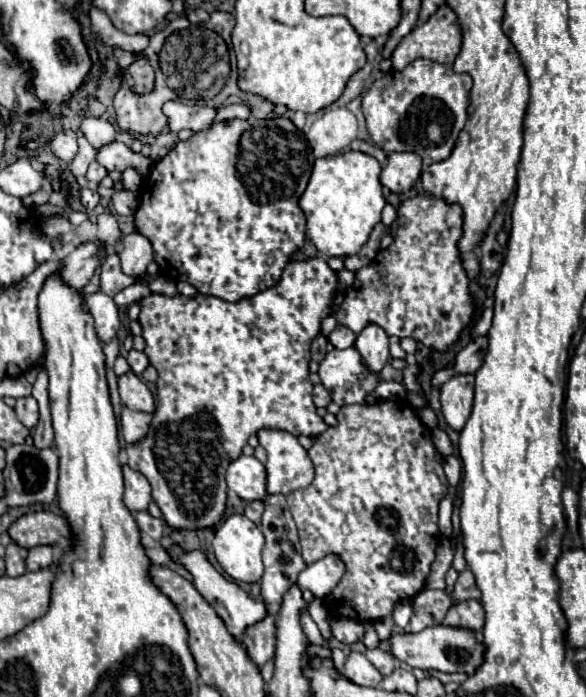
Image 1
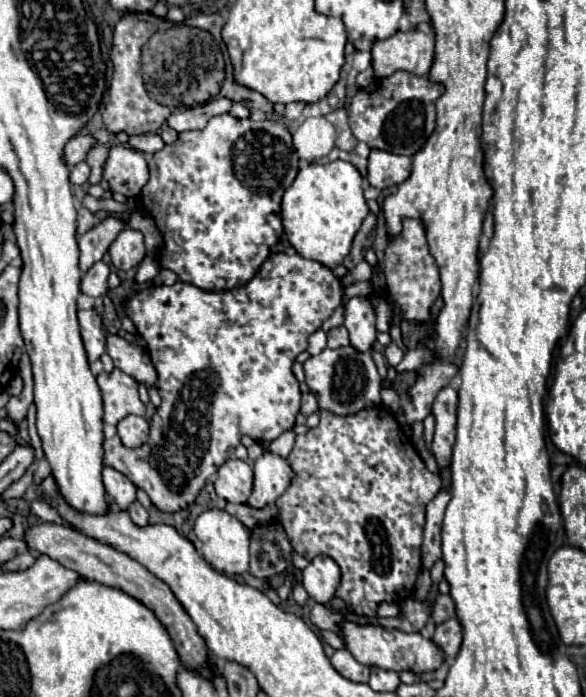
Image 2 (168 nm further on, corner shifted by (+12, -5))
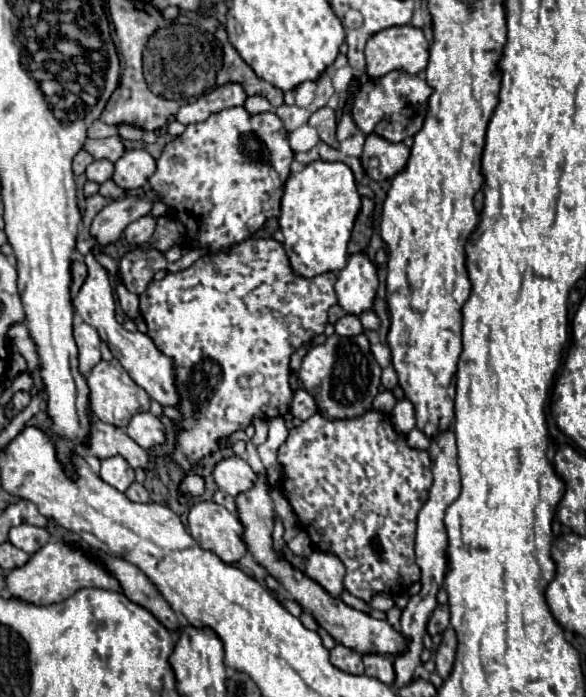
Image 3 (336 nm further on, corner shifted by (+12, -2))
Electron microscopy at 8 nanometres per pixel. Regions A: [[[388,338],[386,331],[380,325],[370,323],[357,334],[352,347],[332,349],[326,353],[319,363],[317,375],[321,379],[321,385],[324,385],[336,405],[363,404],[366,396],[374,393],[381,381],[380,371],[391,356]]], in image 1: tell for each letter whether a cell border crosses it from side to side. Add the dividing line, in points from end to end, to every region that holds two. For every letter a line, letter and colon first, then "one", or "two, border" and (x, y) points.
A: two, border (353, 345), (359, 352), (363, 362), (379, 374)

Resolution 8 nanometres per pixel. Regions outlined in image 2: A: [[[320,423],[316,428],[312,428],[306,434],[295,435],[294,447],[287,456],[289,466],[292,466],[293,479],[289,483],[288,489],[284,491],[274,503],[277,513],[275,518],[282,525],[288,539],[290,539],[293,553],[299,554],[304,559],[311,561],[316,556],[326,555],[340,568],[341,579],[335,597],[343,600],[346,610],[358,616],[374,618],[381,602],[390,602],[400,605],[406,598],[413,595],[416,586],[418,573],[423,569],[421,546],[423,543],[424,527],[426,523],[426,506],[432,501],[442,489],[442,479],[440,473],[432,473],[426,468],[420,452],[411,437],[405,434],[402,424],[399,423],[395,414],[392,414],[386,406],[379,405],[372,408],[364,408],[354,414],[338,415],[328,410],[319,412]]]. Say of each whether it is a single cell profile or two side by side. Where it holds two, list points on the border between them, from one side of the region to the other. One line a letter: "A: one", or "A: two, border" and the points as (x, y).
A: one

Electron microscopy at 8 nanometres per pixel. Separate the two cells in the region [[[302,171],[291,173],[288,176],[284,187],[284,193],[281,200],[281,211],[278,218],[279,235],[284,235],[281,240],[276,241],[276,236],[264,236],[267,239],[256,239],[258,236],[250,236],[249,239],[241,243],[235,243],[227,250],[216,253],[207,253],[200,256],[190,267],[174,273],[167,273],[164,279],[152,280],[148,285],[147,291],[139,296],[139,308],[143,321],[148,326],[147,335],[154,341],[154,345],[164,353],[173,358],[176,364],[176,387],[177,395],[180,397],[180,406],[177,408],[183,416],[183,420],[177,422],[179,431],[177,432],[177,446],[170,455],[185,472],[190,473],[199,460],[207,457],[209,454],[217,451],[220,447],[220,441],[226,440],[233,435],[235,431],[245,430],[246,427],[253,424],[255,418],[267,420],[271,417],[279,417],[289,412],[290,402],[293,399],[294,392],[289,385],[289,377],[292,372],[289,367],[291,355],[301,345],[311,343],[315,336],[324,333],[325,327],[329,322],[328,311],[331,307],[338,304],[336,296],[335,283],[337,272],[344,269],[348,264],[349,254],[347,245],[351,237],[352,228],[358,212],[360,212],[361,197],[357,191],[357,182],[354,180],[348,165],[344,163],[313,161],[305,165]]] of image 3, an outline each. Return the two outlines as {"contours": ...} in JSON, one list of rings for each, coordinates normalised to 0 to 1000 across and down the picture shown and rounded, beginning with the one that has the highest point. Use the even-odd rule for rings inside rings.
{"contours":[[[[543,230],[520,238],[515,245],[491,253],[480,287],[474,334],[485,337],[481,353],[502,393],[529,400],[556,390],[575,392],[594,379],[592,352],[614,304],[616,283],[594,237]]],[[[427,339],[425,343],[411,349],[401,349],[387,359],[369,363],[353,363],[341,367],[324,383],[297,392],[285,392],[280,400],[259,402],[253,409],[251,418],[237,425],[237,442],[244,461],[253,468],[251,481],[263,489],[263,495],[280,506],[295,514],[300,522],[300,555],[302,567],[307,570],[307,582],[302,585],[312,597],[312,603],[302,605],[305,618],[302,620],[302,640],[290,653],[316,677],[324,679],[340,660],[353,656],[357,651],[370,647],[375,641],[375,633],[386,631],[398,624],[401,618],[418,617],[420,613],[432,608],[435,600],[456,603],[462,598],[476,598],[493,591],[495,577],[500,572],[502,562],[493,552],[493,541],[498,534],[493,527],[497,509],[514,495],[531,492],[538,482],[553,478],[555,469],[561,462],[560,446],[565,440],[577,436],[573,425],[572,406],[575,392],[556,390],[549,395],[539,395],[529,400],[510,397],[502,393],[495,383],[495,373],[488,367],[488,359],[481,353],[481,346],[471,339],[451,339],[456,343],[437,343],[440,339]]]]}

